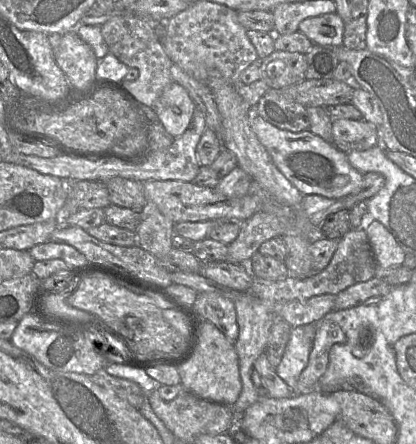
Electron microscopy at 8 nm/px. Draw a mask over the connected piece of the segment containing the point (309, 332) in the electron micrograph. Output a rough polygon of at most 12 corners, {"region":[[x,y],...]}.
{"region":[[316,324],[294,327],[277,375],[302,394]]}

